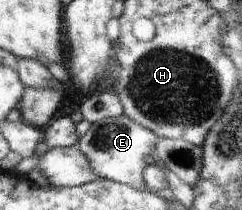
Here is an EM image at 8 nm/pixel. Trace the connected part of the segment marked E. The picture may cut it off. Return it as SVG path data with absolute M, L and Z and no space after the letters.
M128 116L109 117L92 123L86 134L80 138L76 147L90 158L92 170L98 172L101 179L130 186L134 190L144 191L145 157L152 153L157 137L140 124L136 124Z

